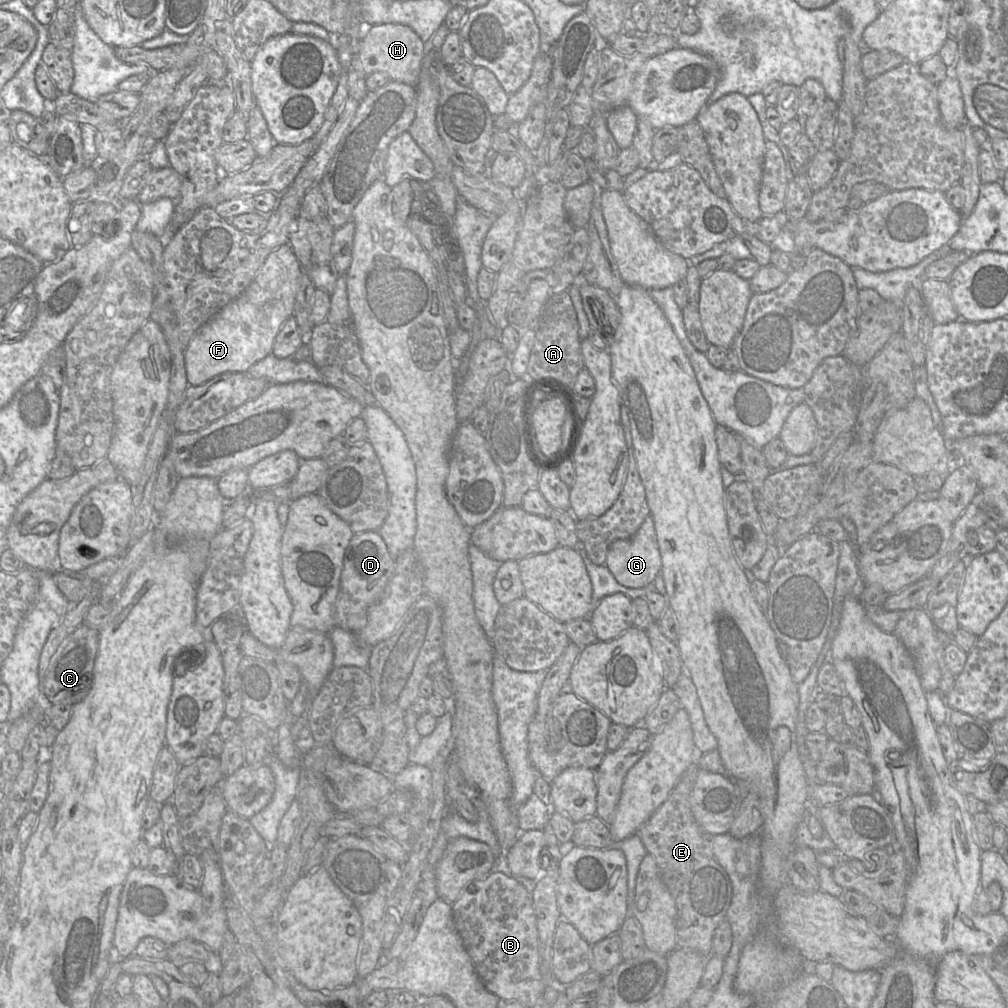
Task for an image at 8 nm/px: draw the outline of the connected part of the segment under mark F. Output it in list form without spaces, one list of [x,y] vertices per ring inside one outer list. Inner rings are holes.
[[[289,244],[272,251],[243,293],[204,323],[189,341],[184,355],[188,384],[198,386],[229,372],[245,373],[253,364],[272,353],[275,337],[284,322],[293,315],[295,296],[303,271]]]

